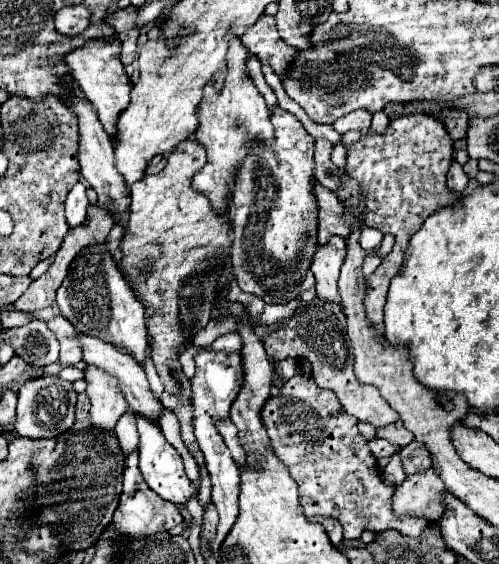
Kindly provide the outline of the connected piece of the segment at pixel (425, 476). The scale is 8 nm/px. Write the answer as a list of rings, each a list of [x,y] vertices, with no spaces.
[[[432,467],[412,477],[406,477],[406,481],[396,487],[394,513],[416,513],[426,517],[428,521],[436,521],[444,513],[446,491],[446,485]]]

